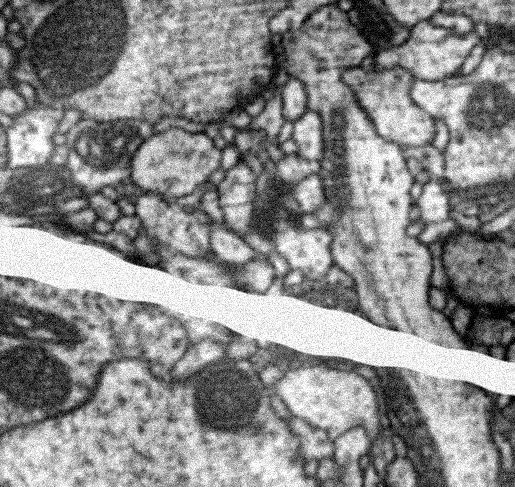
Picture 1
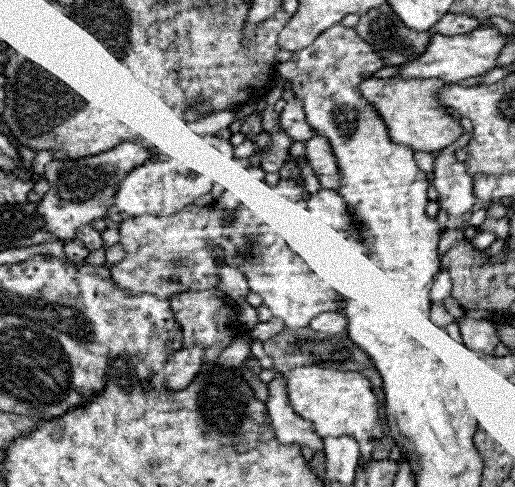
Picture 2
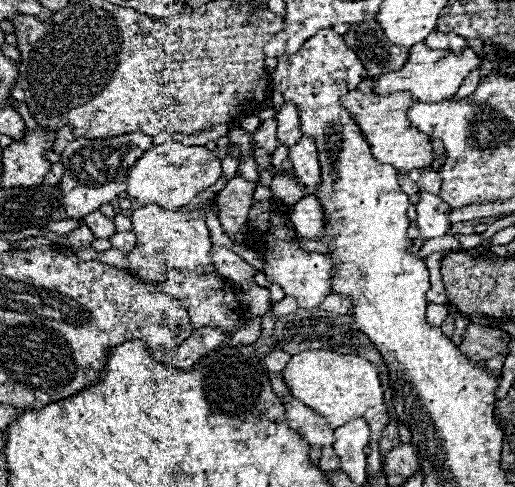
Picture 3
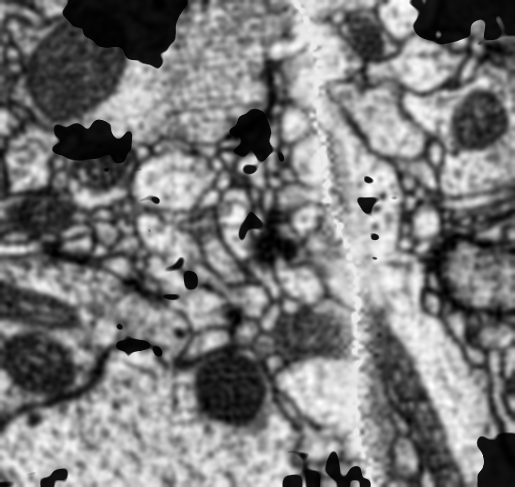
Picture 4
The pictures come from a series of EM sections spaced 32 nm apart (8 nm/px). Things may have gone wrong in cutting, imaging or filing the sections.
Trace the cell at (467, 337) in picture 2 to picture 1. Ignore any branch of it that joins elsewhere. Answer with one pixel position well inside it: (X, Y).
(491, 332)

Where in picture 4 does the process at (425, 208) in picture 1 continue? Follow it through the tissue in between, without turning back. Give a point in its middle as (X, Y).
(426, 223)

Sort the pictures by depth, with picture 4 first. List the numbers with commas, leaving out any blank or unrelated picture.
4, 1, 3, 2

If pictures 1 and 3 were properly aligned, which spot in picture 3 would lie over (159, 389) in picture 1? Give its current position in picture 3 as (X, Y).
(163, 371)

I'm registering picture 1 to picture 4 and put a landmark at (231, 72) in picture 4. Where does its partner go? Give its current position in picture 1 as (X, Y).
(235, 43)

